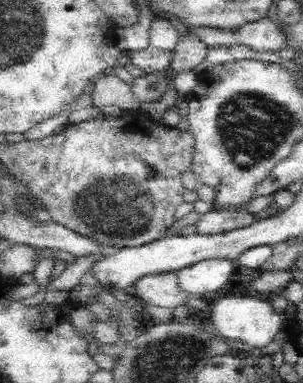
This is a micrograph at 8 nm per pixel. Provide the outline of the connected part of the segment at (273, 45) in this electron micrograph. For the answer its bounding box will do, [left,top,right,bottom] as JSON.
[190,17,286,52]

